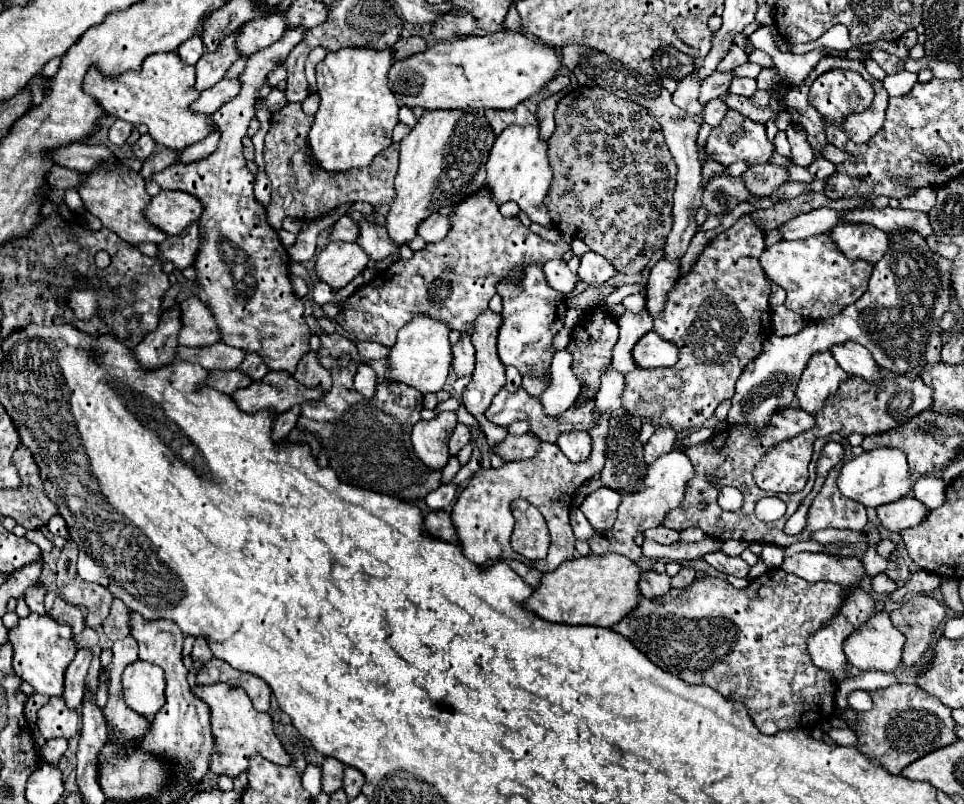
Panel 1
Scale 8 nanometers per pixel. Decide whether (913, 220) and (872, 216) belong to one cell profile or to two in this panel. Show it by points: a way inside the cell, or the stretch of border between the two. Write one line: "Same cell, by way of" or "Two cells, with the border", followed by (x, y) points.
Same cell, by way of (890, 217)

